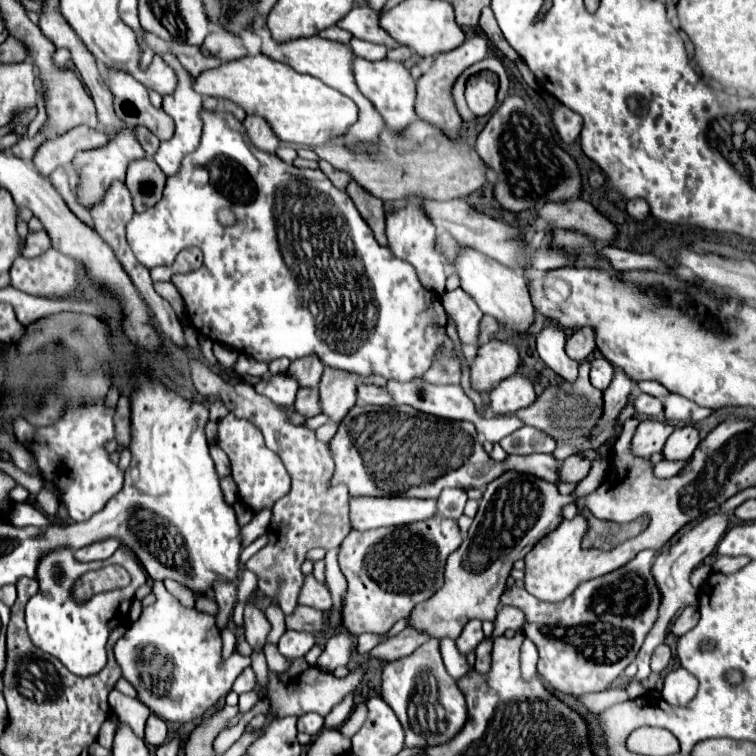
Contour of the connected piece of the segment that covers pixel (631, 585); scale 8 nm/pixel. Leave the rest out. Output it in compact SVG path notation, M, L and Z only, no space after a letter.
M642 550L634 560L630 560L622 568L618 568L606 576L600 576L596 580L588 580L588 582L580 584L580 588L576 588L576 592L572 592L572 596L568 600L556 602L556 604L540 602L532 594L528 594L524 588L518 588L518 586L512 586L512 590L504 592L502 604L510 604L510 606L524 610L526 624L524 624L522 632L536 644L536 648L540 652L538 674L546 682L550 682L556 690L570 692L576 696L602 692L624 672L624 668L630 662L634 662L638 650L642 648L644 638L656 624L658 608L662 602L662 592L652 576L654 556L656 556L654 550Z

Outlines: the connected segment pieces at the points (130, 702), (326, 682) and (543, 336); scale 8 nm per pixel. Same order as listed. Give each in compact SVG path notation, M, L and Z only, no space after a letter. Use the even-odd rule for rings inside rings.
M118 690L110 692L108 702L118 714L118 726L130 726L138 738L144 738L144 724L150 716L148 706L142 704L138 698L130 698Z
M304 658L300 660L290 660L292 666L288 672L284 672L282 676L274 676L270 674L270 684L268 684L268 698L272 702L270 712L274 712L276 718L280 716L302 716L308 712L316 712L320 716L328 716L332 712L332 708L336 704L340 704L344 700L344 696L352 690L356 690L356 686L362 682L368 666L364 664L358 666L356 670L352 670L346 678L336 678L334 674L326 674L322 670L318 670L316 666L308 666L308 662Z
M544 326L536 334L536 350L540 358L564 380L572 382L578 376L578 362L568 358L564 352L566 332L560 326Z

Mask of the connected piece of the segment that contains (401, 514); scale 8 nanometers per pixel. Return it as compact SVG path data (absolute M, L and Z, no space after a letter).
M350 498L350 520L354 530L384 526L406 526L436 516L436 500L418 498Z

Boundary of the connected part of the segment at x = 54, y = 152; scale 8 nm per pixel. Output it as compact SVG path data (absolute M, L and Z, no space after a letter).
M76 126L55 140L44 142L34 156L34 164L38 172L48 178L56 168L66 166L74 160L76 152L90 150L96 146L104 146L110 140L110 134L100 128Z

